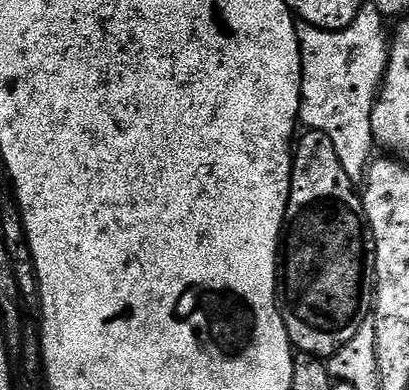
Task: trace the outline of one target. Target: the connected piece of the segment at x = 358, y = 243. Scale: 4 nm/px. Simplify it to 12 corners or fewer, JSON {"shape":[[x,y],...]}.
{"shape":[[332,139],[293,146],[280,308],[329,359],[371,316],[362,198]]}

